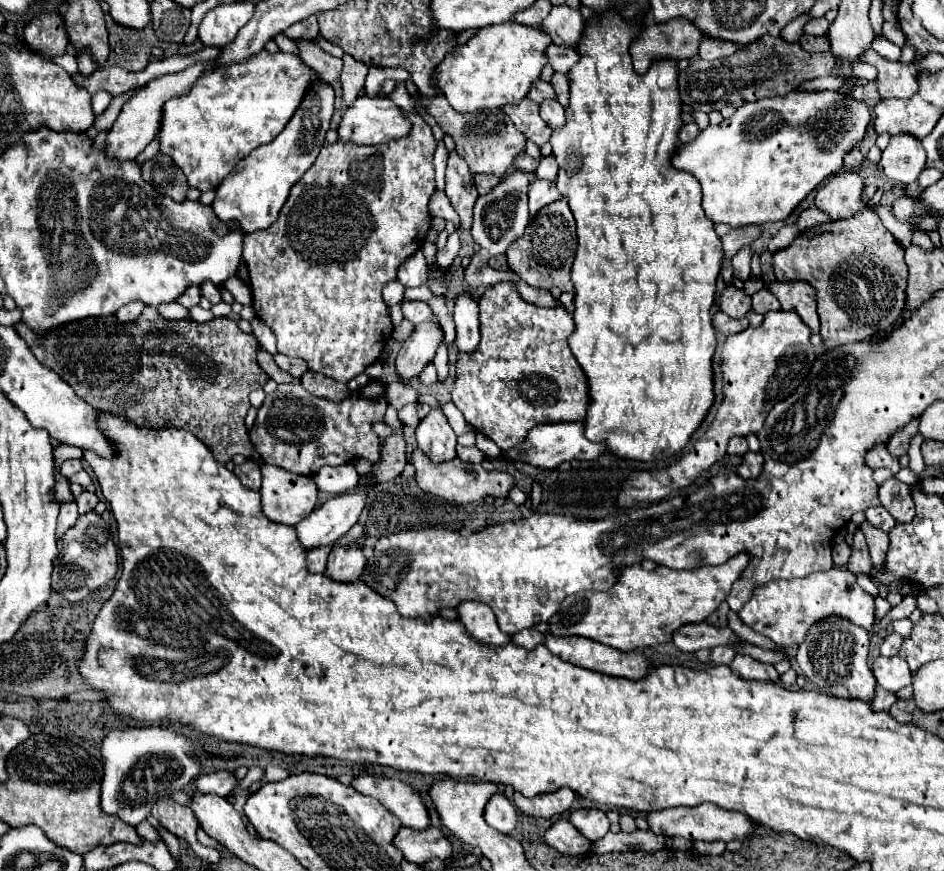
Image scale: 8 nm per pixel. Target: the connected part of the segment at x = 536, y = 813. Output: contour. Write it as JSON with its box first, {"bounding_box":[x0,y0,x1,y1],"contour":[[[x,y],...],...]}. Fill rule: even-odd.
{"bounding_box":[513,787,575,819],"contour":[[[563,787],[563,789],[547,793],[547,795],[537,795],[533,799],[527,799],[521,793],[513,795],[513,801],[521,813],[525,813],[529,817],[545,817],[545,819],[567,811],[571,807],[573,799],[575,799],[575,793],[569,787]]]}

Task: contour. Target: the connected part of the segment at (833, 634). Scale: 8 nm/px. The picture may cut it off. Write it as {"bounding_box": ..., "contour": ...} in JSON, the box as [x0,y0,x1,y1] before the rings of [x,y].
{"bounding_box":[797,615,875,701],"contour":[[[829,615],[829,619],[821,619],[809,629],[805,635],[805,643],[797,649],[797,665],[803,675],[811,679],[823,693],[843,697],[843,699],[861,699],[871,701],[875,693],[875,677],[867,665],[869,651],[869,633],[849,619],[841,619],[839,615]]]}

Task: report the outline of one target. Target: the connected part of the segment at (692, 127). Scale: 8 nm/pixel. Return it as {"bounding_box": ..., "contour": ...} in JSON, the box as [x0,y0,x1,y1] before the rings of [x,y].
{"bounding_box":[679,123,699,143],"contour":[[[685,123],[681,129],[679,129],[679,141],[681,143],[689,143],[691,139],[695,139],[699,133],[699,127],[695,123]]]}

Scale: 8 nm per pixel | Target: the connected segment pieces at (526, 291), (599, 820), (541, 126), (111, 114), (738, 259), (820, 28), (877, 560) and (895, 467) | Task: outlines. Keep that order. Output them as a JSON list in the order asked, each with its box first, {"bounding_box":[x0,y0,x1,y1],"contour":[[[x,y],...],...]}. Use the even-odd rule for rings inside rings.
[{"bounding_box":[515,281,561,307],"contour":[[[525,281],[517,283],[515,287],[517,287],[517,291],[521,293],[521,297],[527,303],[533,303],[533,305],[539,305],[539,307],[557,307],[557,305],[561,305],[559,299],[555,299],[549,291],[545,291],[545,289],[533,289]]]},{"bounding_box":[569,809,609,841],"contour":[[[577,809],[571,813],[569,821],[589,841],[597,841],[609,831],[609,819],[605,817],[605,813],[601,809]]]},{"bounding_box":[503,99,551,145],"contour":[[[523,99],[519,105],[505,105],[503,111],[513,121],[513,125],[533,143],[543,145],[549,141],[551,129],[539,117],[539,105],[533,103],[531,99]]]},{"bounding_box":[85,91,137,137],"contour":[[[129,91],[129,93],[123,93],[123,95],[119,95],[119,97],[115,97],[113,101],[111,101],[111,105],[109,105],[109,109],[93,123],[93,127],[86,131],[85,134],[88,137],[95,137],[99,131],[105,131],[105,129],[111,129],[111,125],[115,123],[115,119],[117,119],[117,115],[119,115],[119,111],[121,111],[121,107],[125,105],[125,101],[129,99],[129,97],[133,97],[137,91]]]},{"bounding_box":[733,247,753,281],"contour":[[[743,247],[739,249],[739,253],[733,257],[733,269],[735,269],[735,277],[745,281],[751,277],[751,257],[753,257],[753,251],[749,247]]]},{"bounding_box":[805,17,831,35],"contour":[[[821,17],[821,19],[811,19],[811,21],[805,25],[805,33],[807,33],[807,35],[827,35],[829,25],[831,25],[831,23],[829,23],[825,17]]]},{"bounding_box":[859,521,889,569],"contour":[[[863,521],[859,525],[859,529],[865,533],[867,537],[867,545],[869,545],[869,551],[871,551],[871,559],[873,559],[873,567],[875,569],[881,569],[881,565],[885,563],[885,551],[887,551],[887,545],[889,545],[889,537],[887,533],[883,533],[881,529],[873,527],[869,521]]]},{"bounding_box":[867,447,901,473],"contour":[[[877,447],[877,449],[871,449],[867,453],[867,465],[877,469],[877,467],[889,467],[893,473],[899,473],[901,467],[899,467],[899,461],[895,457],[889,455],[889,451],[885,447]]]}]

